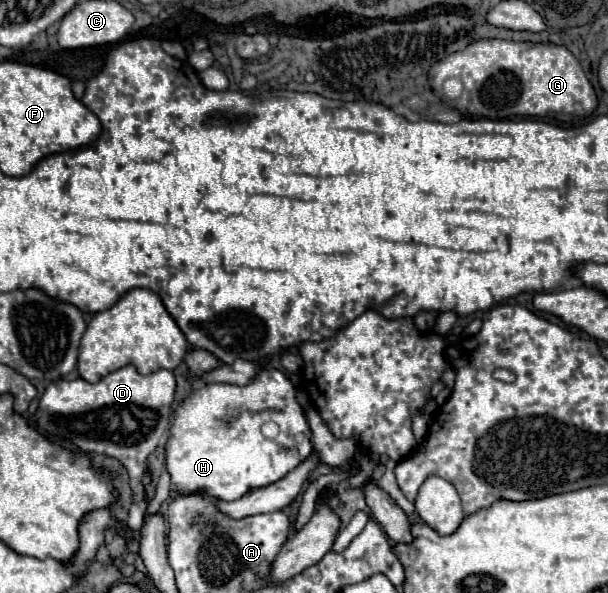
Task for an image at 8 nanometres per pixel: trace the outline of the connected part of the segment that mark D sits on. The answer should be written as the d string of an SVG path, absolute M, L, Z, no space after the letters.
M130 364L112 372L110 376L104 376L96 384L90 384L84 378L52 382L44 390L38 404L38 412L34 414L32 426L44 436L54 436L72 442L82 452L106 454L124 464L132 488L132 506L125 525L132 536L140 532L144 524L146 500L142 476L146 474L148 456L156 450L158 442L168 432L174 390L176 380L170 370L158 370L148 376L142 376Z

